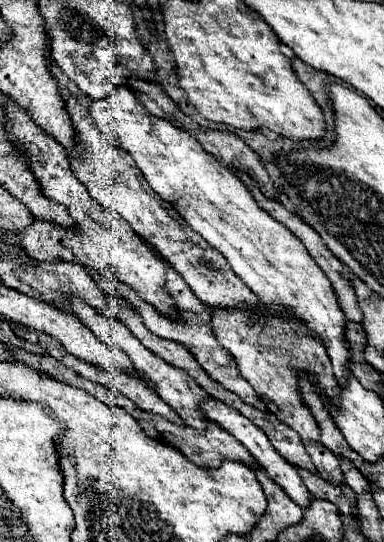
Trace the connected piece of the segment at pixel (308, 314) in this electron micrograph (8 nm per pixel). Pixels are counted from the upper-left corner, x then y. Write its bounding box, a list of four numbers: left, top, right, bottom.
[89,88,349,384]

